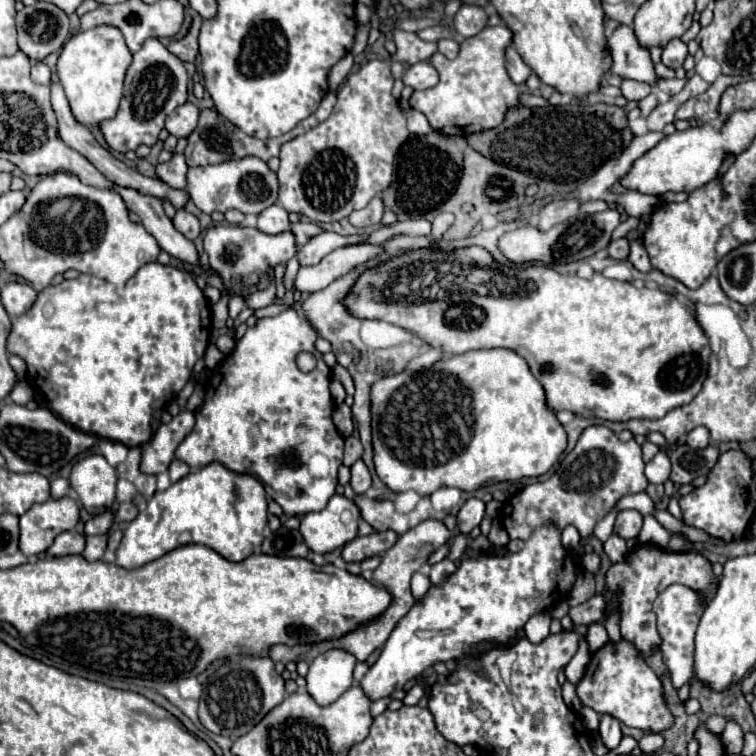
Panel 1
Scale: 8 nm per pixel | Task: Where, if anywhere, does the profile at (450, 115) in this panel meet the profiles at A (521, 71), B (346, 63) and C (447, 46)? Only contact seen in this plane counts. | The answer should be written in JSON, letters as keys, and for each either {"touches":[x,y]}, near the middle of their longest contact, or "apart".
{"A":{"touches":[506,69]},"B":"apart","C":{"touches":[455,56]}}

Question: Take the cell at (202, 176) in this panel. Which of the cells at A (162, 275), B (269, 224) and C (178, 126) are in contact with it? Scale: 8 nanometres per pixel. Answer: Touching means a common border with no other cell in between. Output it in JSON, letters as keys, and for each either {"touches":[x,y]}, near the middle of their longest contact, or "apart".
{"A":"apart","B":{"touches":[265,209]},"C":"apart"}

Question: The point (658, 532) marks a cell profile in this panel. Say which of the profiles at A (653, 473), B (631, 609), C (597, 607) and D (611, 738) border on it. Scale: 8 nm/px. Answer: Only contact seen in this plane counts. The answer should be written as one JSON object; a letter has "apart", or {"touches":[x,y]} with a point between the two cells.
{"A":"apart","B":{"touches":[653,545]},"C":"apart","D":"apart"}

